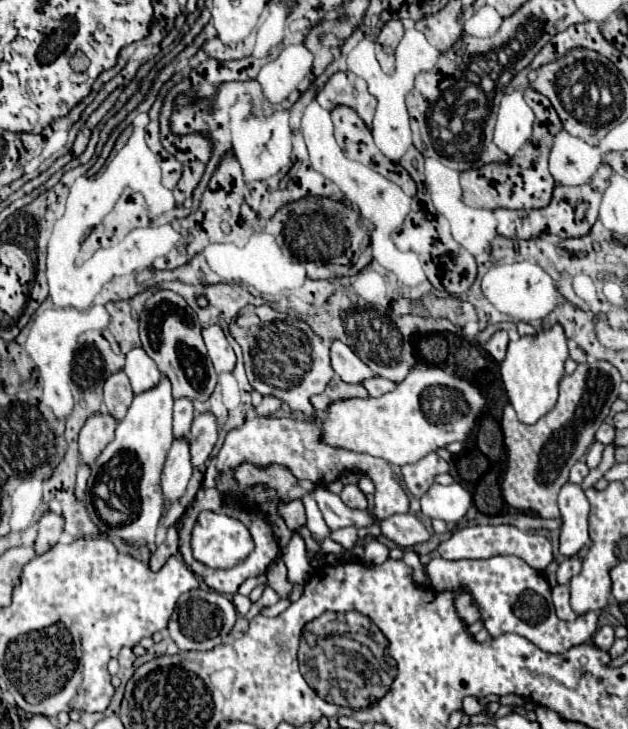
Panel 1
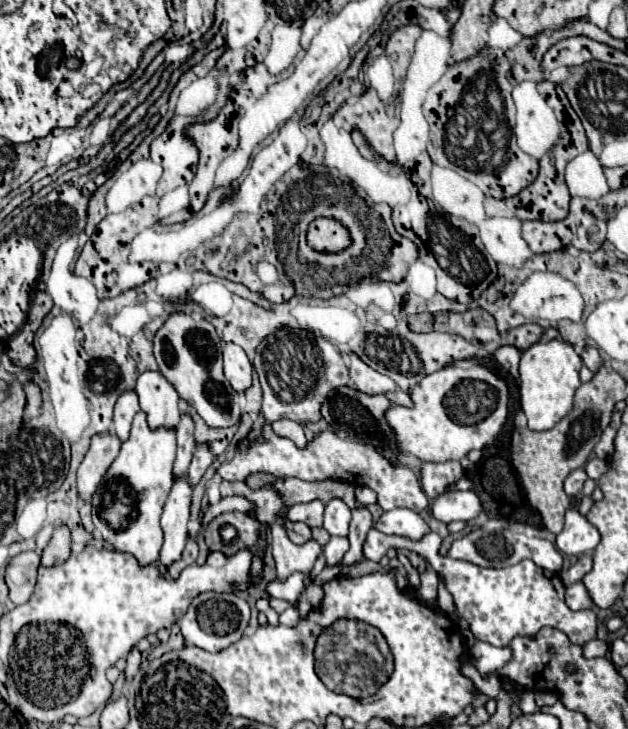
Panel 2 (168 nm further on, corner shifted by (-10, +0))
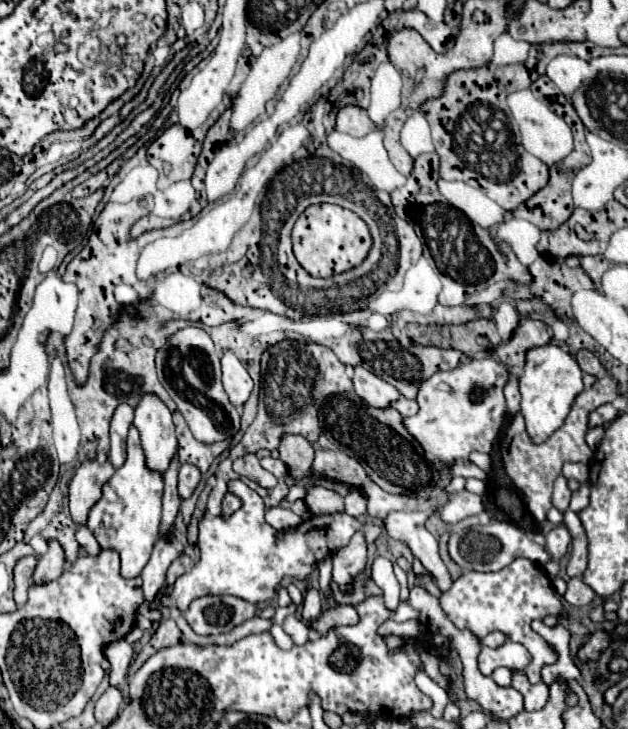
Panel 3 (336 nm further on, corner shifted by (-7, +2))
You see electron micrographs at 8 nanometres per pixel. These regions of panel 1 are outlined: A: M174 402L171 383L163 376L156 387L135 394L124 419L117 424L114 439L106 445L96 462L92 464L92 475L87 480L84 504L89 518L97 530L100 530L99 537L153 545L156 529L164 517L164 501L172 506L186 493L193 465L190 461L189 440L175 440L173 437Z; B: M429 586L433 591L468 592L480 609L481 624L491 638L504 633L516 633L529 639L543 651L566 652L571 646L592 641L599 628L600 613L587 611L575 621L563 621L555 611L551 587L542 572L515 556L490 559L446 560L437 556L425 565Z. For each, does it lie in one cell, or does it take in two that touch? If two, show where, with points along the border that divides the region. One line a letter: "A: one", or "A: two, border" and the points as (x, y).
A: two, border (174, 439), (165, 456), (160, 476), (160, 493), (165, 500)
B: one

